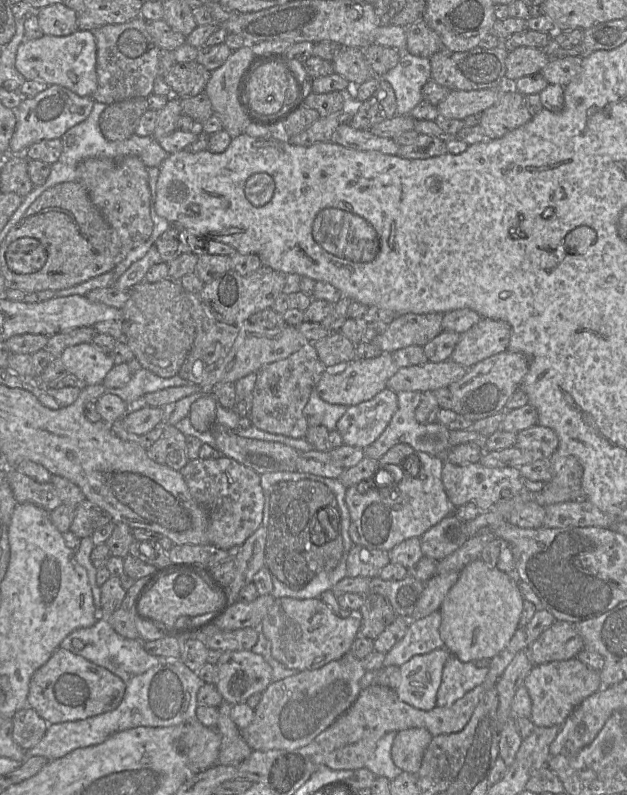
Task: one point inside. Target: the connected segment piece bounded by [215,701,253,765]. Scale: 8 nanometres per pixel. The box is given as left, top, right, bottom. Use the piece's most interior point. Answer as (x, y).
(233, 749)

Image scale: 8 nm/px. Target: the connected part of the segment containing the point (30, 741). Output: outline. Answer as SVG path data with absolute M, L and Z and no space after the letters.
M30 706L17 711L12 722L13 739L25 750L36 746L48 728L48 723Z

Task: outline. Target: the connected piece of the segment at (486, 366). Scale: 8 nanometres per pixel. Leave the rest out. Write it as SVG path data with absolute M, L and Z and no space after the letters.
M506 350L488 357L468 368L465 375L452 383L448 388L453 396L453 411L472 420L477 421L502 412L509 398L520 388L527 374L529 362L527 357L520 352Z

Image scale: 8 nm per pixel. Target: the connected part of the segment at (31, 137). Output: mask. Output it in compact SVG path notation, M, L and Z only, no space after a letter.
M59 85L48 86L34 97L22 98L16 131L10 142L11 154L24 154L31 145L41 140L62 138L67 130L84 121L94 106L93 97L79 96Z

